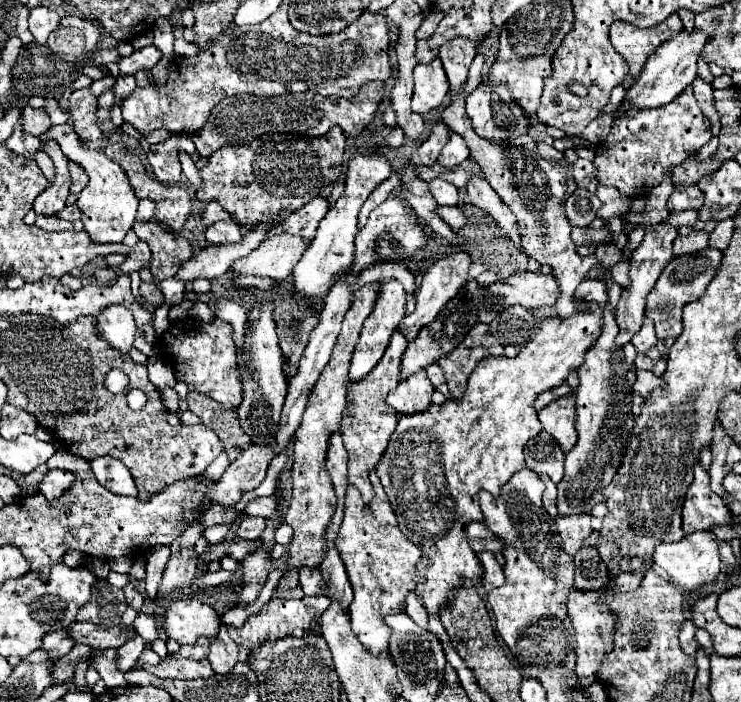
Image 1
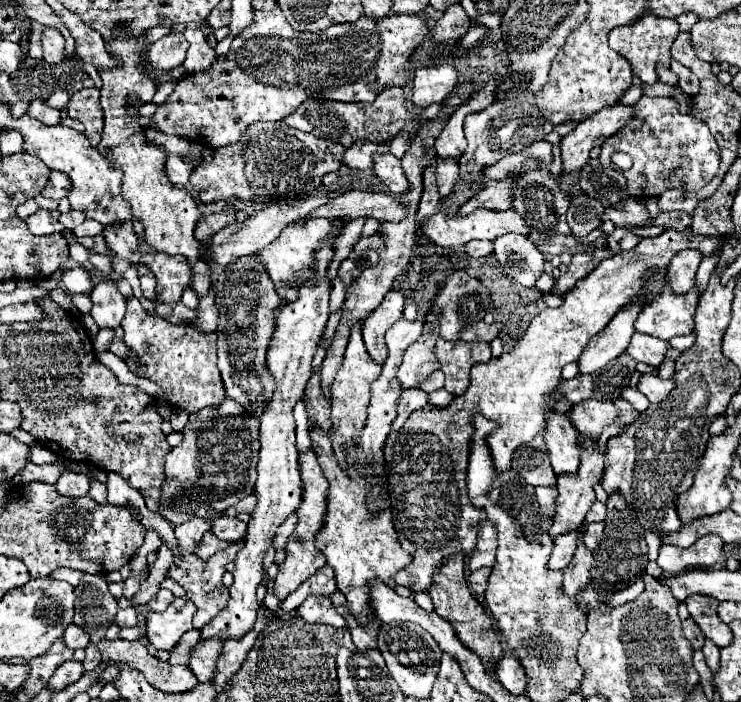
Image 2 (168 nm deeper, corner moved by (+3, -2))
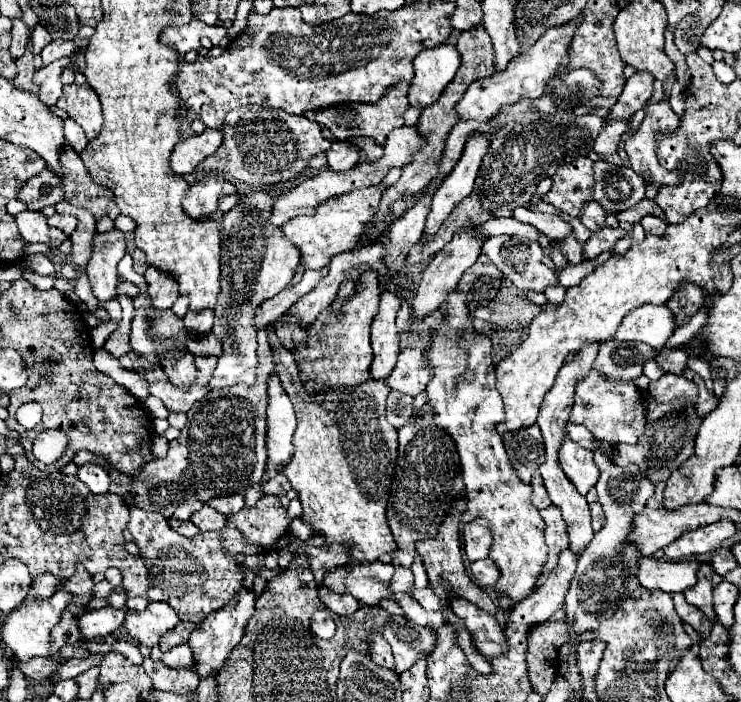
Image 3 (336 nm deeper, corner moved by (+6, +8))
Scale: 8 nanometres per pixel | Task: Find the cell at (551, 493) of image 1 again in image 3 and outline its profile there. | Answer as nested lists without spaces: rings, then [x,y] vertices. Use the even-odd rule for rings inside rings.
[[[539,472],[533,474],[531,484],[533,484],[533,506],[539,508],[539,510],[547,508],[547,506],[551,504],[551,500],[549,500],[549,496],[547,496],[547,492],[545,492],[545,484],[543,484]]]

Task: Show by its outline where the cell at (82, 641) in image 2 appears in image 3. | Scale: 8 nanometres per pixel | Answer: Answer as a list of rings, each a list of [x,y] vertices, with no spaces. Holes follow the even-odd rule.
[[[111,606],[91,610],[91,612],[87,612],[85,616],[79,618],[81,636],[85,640],[93,640],[93,638],[99,638],[99,636],[113,634],[123,624],[125,614],[127,614],[125,608],[117,610],[117,608],[111,608]]]

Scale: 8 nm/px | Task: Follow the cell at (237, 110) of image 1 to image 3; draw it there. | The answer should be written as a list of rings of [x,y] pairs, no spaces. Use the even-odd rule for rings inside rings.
[[[407,82],[395,84],[393,88],[389,88],[387,96],[381,96],[381,100],[377,104],[337,104],[337,108],[319,108],[317,112],[305,112],[305,116],[315,120],[317,124],[323,124],[325,128],[329,128],[337,140],[371,136],[379,144],[385,144],[387,134],[391,130],[403,126],[403,112],[409,108],[407,88],[409,88]]]

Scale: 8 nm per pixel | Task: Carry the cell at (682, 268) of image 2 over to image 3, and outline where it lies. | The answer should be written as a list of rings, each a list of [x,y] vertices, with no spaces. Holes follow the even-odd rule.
[[[681,284],[681,292],[675,292],[673,300],[667,306],[675,312],[677,324],[685,324],[689,316],[693,316],[705,302],[703,298],[703,290],[697,288],[697,284]]]

